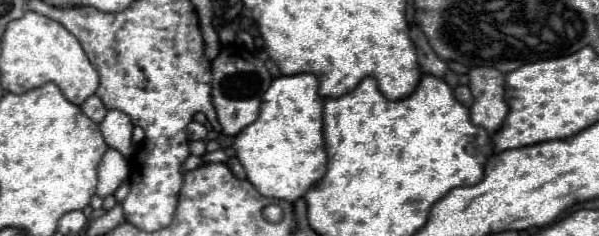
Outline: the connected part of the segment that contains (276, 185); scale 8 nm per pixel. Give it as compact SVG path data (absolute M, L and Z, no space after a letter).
M294 74L272 80L262 96L258 120L234 138L236 158L262 196L294 202L322 180L328 164L322 136L322 108L324 98L318 94L318 78L314 74Z

